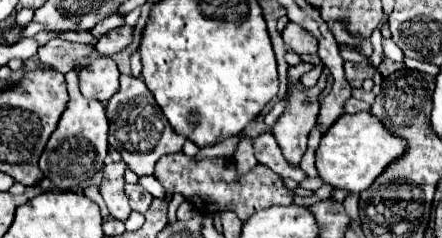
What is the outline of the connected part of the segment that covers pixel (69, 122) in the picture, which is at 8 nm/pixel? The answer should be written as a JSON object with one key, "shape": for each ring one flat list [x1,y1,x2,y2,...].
{"shape":[[78,71,66,73,65,80,68,83,70,101,40,157,40,169,48,179,52,179,52,183,58,189,70,191,76,189,82,181,94,177,104,167,104,159,108,155,108,119,106,119,106,107,100,101,86,99,80,93]]}

